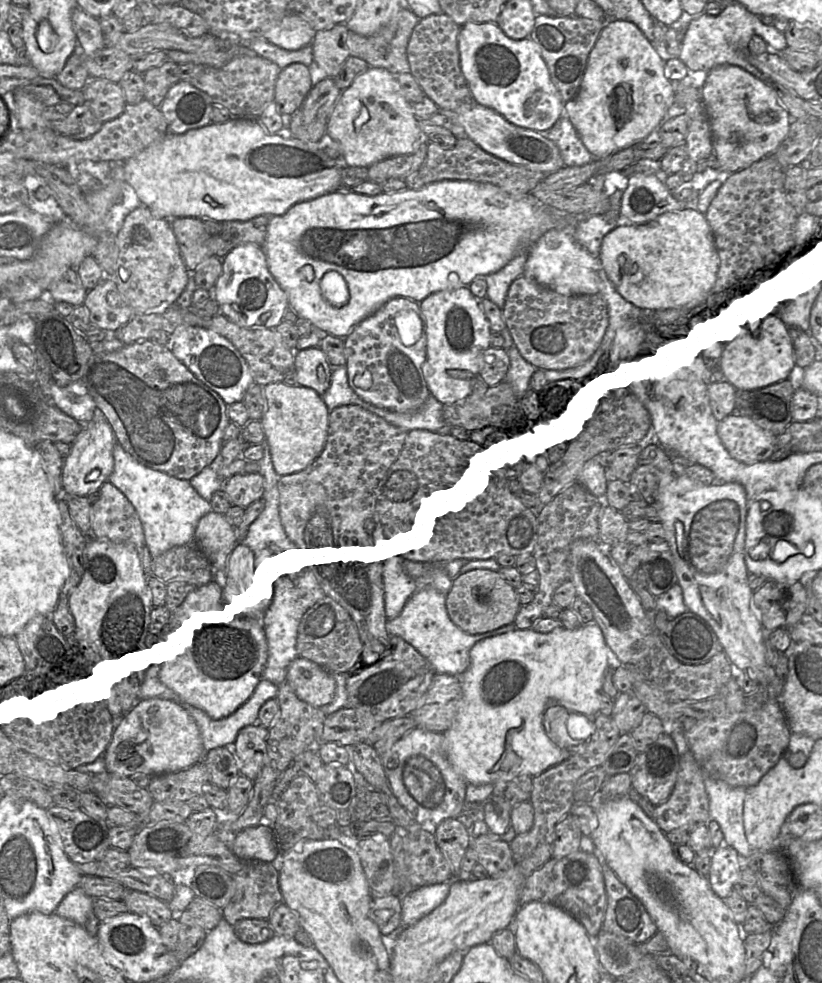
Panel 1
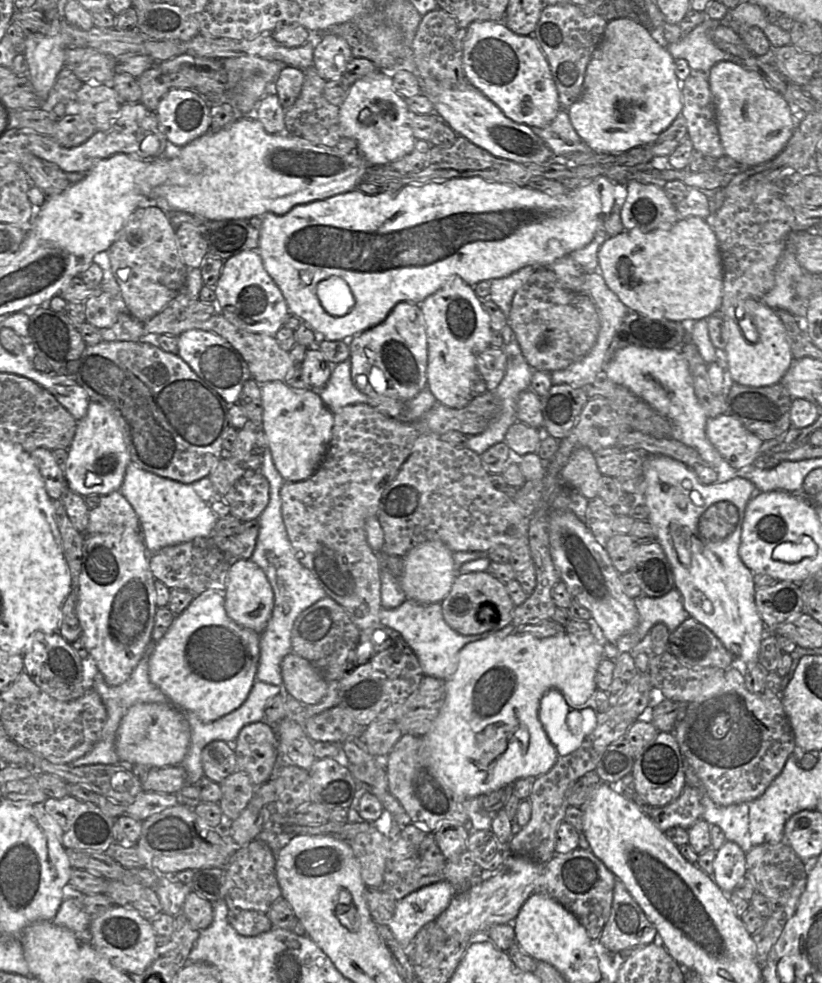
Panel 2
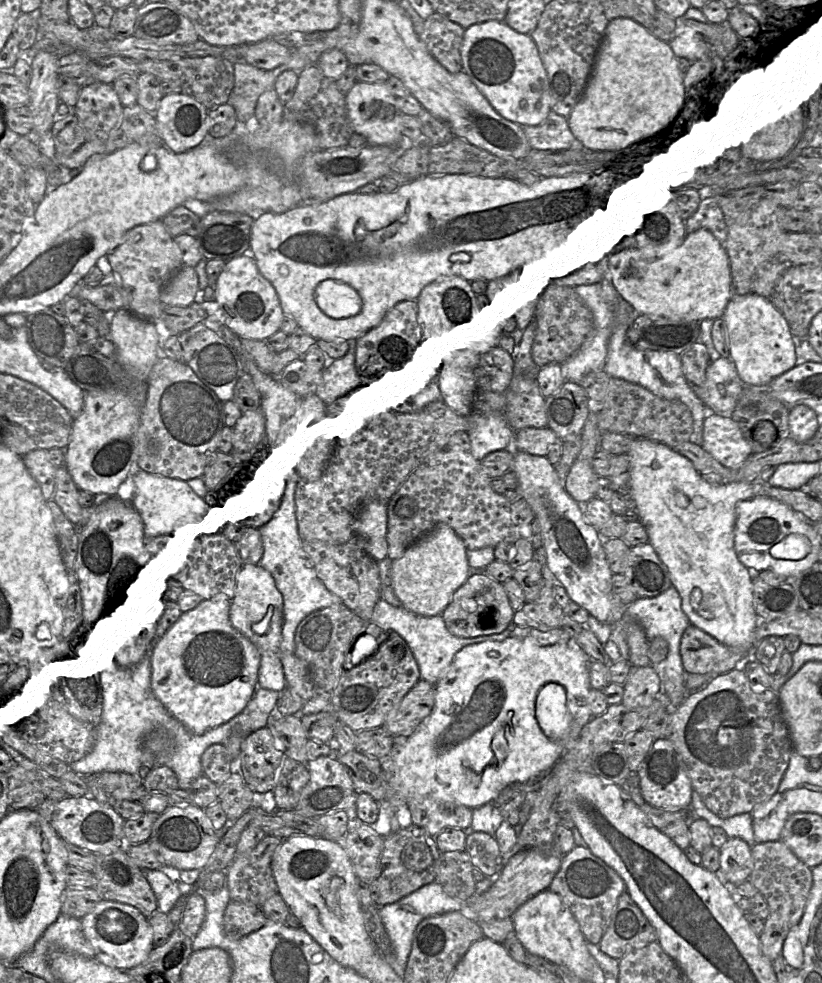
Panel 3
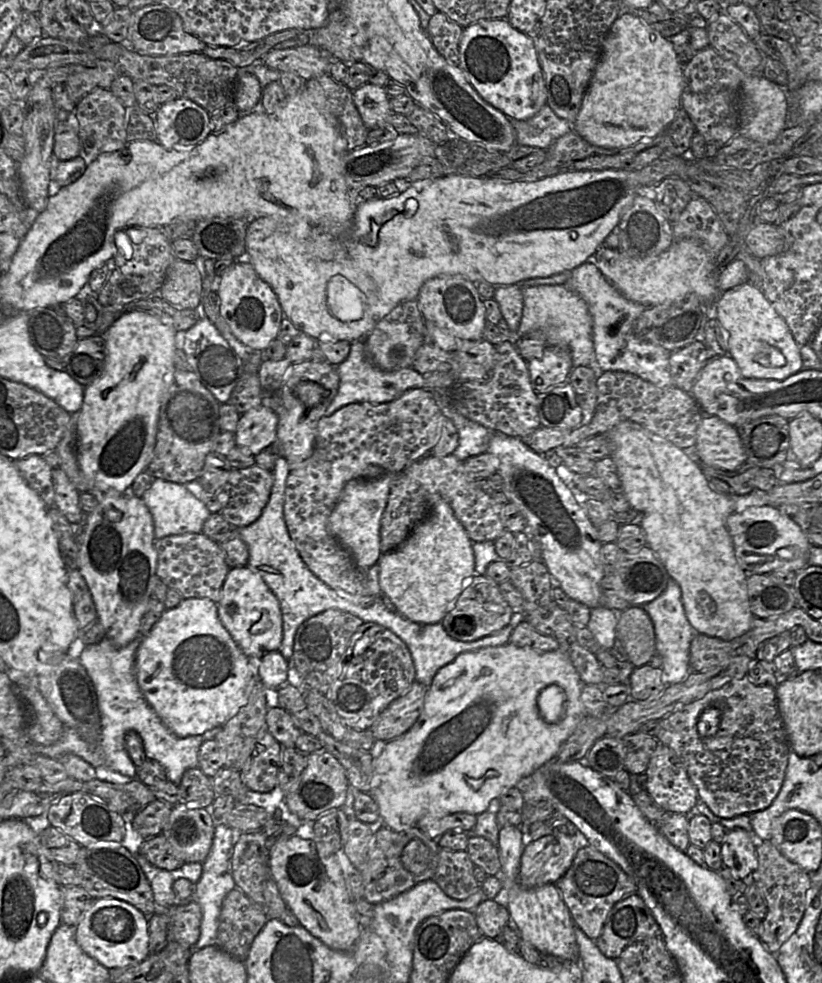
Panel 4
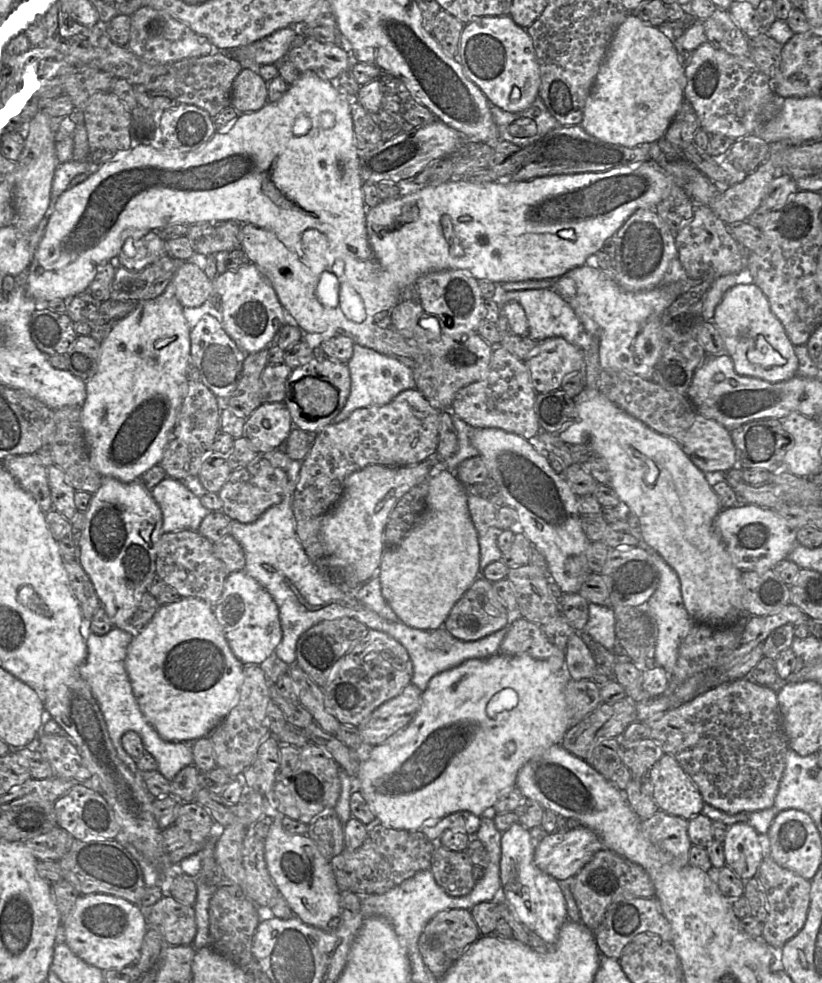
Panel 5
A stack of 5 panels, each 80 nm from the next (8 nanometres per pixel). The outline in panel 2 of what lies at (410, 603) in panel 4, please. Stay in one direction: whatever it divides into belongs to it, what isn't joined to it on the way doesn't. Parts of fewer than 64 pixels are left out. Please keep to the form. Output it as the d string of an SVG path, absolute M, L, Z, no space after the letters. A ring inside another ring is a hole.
M434 540L420 543L404 555L403 571L399 580L407 599L424 605L441 603L449 594L459 574L453 553L443 542Z

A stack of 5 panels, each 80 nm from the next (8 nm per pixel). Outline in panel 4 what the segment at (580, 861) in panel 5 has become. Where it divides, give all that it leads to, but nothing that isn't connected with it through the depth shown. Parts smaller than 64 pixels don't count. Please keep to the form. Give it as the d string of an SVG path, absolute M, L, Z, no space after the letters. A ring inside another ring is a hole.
M549 834L527 841L520 860L519 883L535 888L556 882L571 866L577 851L588 844L583 835Z

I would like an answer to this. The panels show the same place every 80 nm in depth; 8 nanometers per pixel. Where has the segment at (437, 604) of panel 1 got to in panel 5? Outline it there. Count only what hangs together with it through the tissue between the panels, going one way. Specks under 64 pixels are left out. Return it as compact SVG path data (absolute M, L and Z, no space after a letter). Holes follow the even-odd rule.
M363 603L361 610L357 611L359 611L358 618L354 619L364 623L369 629L387 633L405 647L413 665L411 682L421 691L427 688L430 679L438 673L456 667L469 659L489 658L498 654L500 645L508 632L507 626L479 640L461 641L454 638L443 627L433 630L422 630L410 627L402 622L388 621Z

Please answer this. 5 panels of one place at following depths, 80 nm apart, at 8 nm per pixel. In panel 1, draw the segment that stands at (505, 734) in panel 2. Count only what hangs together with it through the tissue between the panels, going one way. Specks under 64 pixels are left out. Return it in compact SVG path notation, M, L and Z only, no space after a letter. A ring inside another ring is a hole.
M593 621L581 627L568 630L557 628L550 633L541 634L526 630L515 630L504 634L489 637L477 642L470 650L470 664L466 671L459 677L462 688L462 698L456 716L451 727L443 733L444 751L455 771L463 777L467 784L482 785L495 784L506 785L511 781L515 781L521 775L535 777L547 769L563 762L570 756L570 751L561 749L556 746L546 735L543 727L544 713L551 705L559 705L564 707L570 713L584 715L590 719L600 714L600 695L605 678L605 673L608 669L615 669L622 664L617 661L614 653L609 649L605 642L605 638L600 627Z

